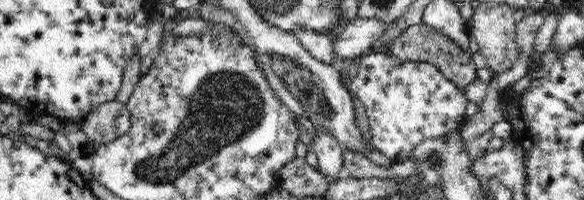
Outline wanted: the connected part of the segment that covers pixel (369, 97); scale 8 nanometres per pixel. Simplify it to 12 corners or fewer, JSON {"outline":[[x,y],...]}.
{"outline":[[357,59],[349,91],[393,163],[466,123],[469,99],[430,63]]}

